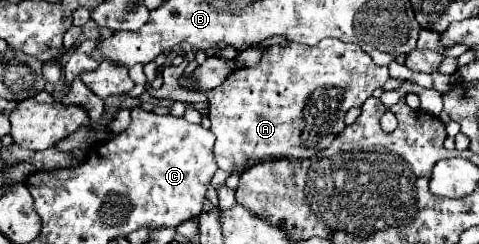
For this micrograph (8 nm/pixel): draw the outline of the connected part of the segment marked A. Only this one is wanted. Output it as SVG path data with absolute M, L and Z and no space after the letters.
M325 38L317 46L303 46L287 42L265 50L261 62L251 68L239 68L209 94L211 132L217 136L213 154L215 162L225 172L243 172L245 164L259 160L287 160L299 162L313 158L325 150L345 128L345 114L363 102L389 80L387 66L377 66L371 56L357 44Z

